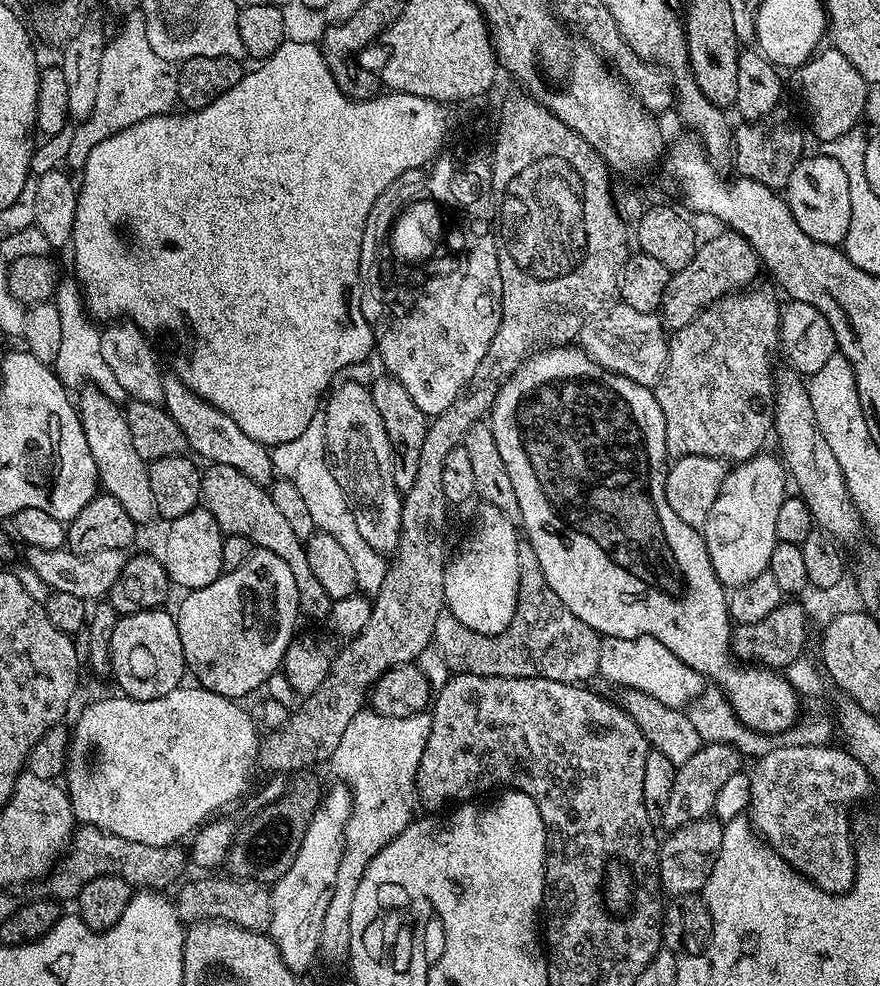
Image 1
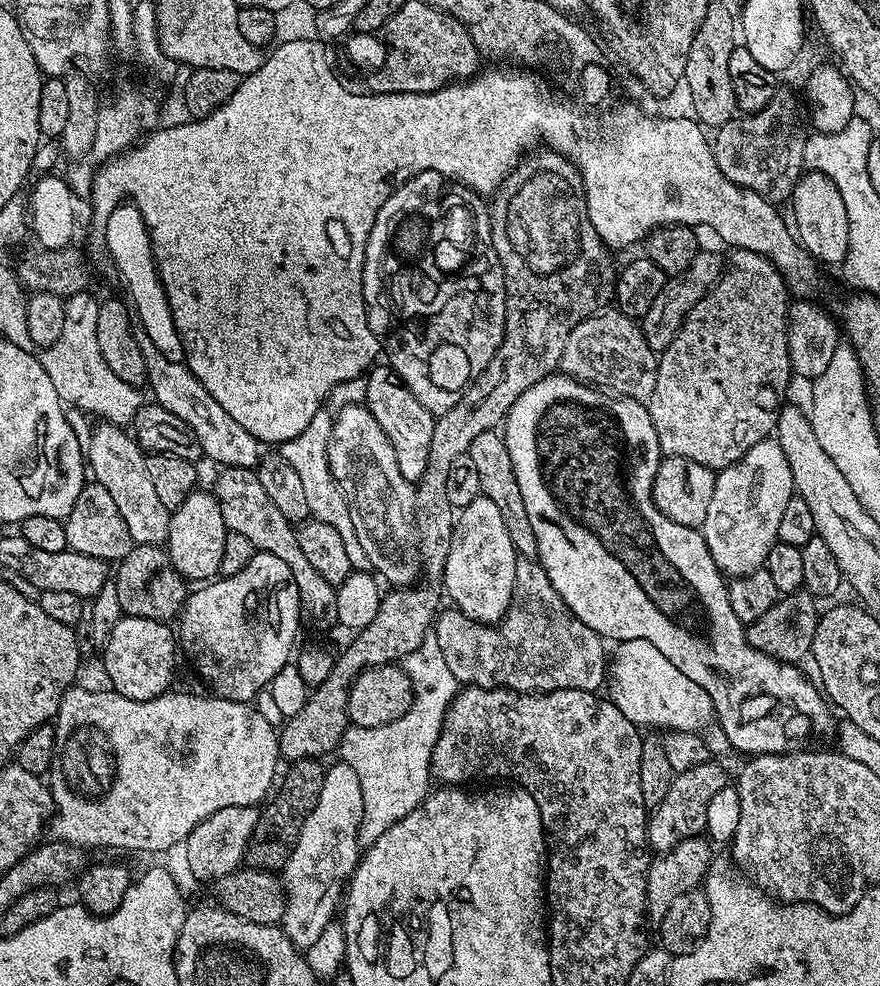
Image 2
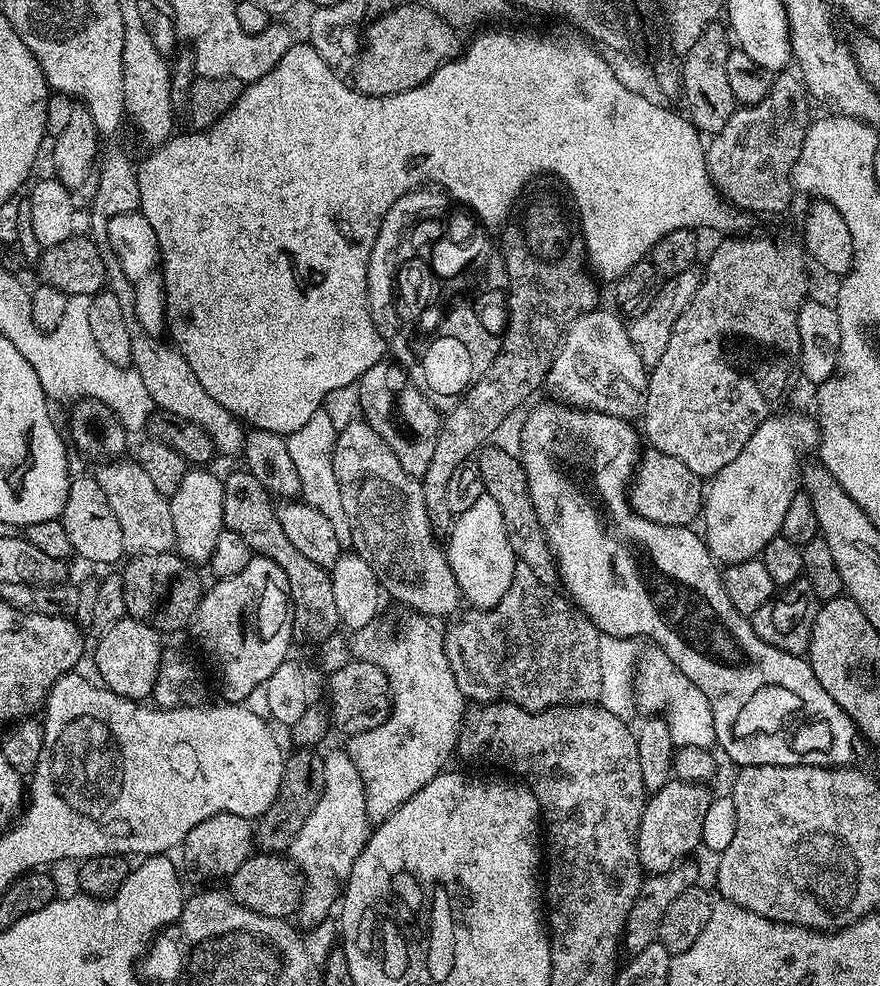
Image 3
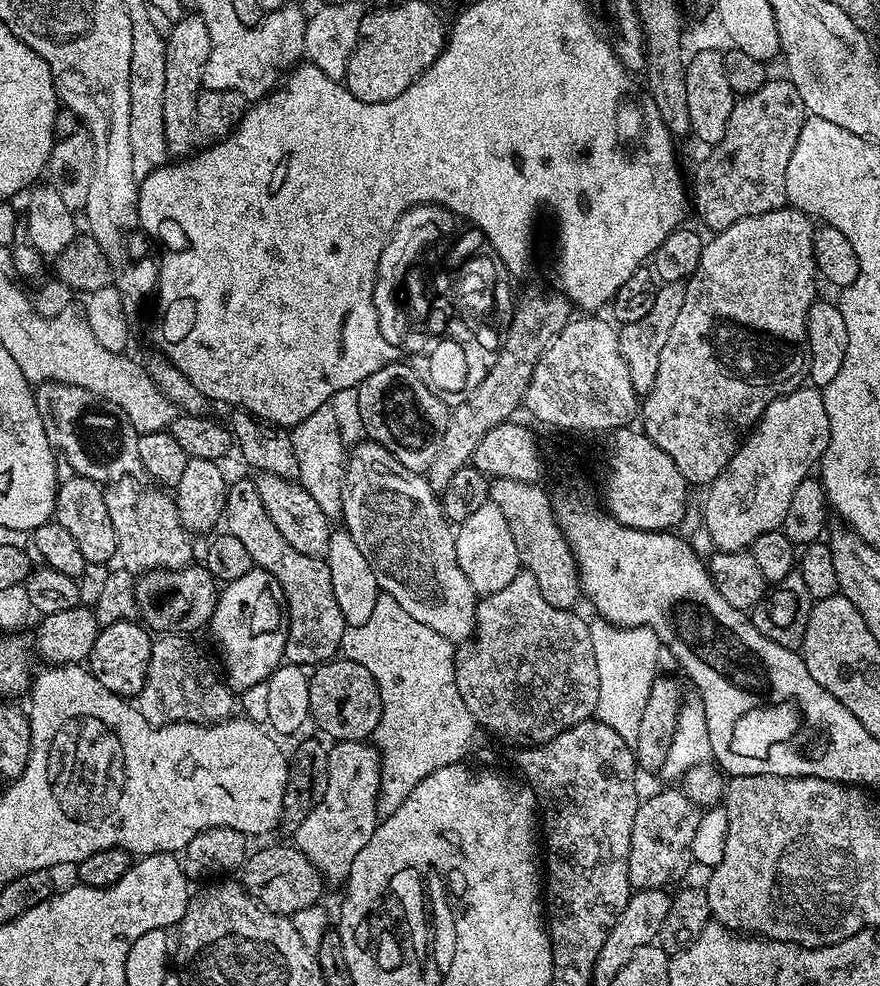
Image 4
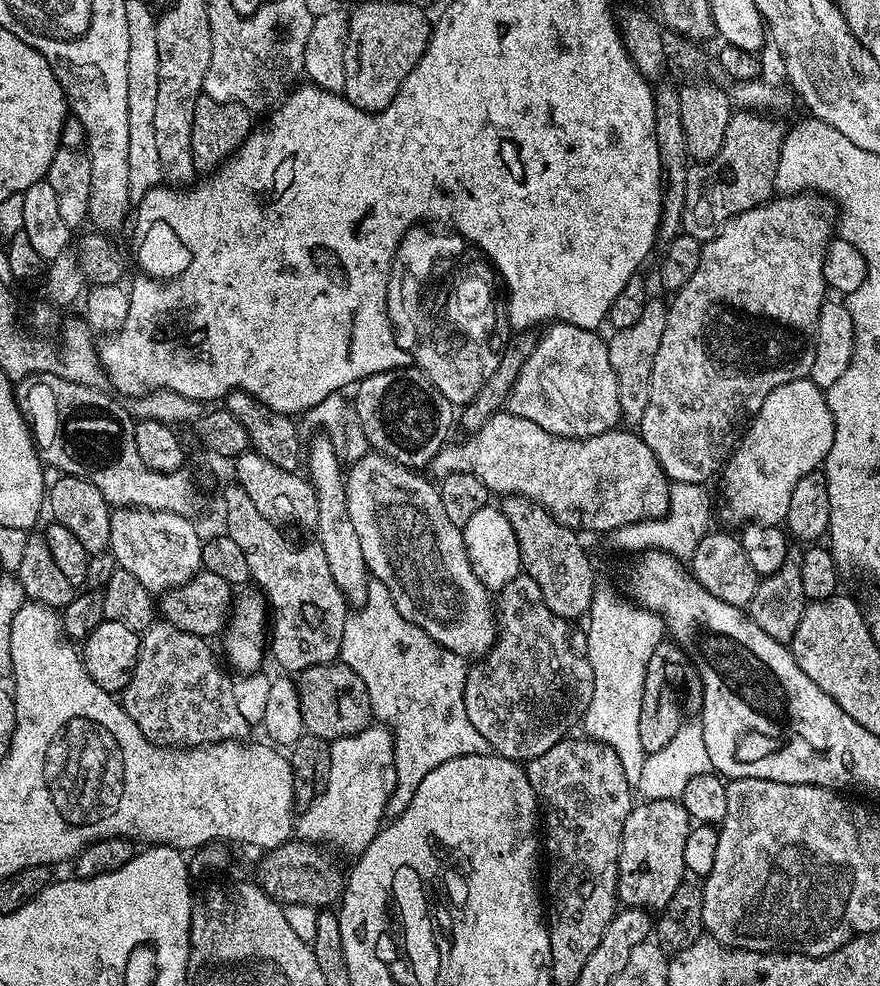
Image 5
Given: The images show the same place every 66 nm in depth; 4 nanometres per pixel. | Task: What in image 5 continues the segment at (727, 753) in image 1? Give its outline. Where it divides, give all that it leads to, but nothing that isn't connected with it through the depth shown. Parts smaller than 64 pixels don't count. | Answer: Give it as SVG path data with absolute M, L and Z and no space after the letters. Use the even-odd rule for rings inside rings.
M644 800L633 807L622 830L616 895L621 905L659 910L686 880L686 840L694 821L680 800Z

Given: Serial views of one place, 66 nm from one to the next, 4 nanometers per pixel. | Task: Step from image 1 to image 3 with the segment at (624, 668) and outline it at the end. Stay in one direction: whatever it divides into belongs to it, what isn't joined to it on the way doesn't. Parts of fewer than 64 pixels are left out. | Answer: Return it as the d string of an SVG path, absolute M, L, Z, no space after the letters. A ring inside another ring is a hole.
M655 646L648 647L641 653L636 666L637 709L644 714L662 714L664 721L670 726L670 738L677 749L684 747L700 747L711 749L716 743L714 734L714 716L710 710L710 702L706 702L706 694L678 670L664 651Z

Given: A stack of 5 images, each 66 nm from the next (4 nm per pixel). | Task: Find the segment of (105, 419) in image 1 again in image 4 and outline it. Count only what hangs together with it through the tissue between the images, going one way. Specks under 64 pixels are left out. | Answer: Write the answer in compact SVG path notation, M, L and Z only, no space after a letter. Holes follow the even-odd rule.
M125 478L104 488L106 510L110 510L110 522L114 522L119 563L133 574L153 572L156 568L188 567L194 560L193 537L179 518L175 500L167 491L139 488L136 482Z

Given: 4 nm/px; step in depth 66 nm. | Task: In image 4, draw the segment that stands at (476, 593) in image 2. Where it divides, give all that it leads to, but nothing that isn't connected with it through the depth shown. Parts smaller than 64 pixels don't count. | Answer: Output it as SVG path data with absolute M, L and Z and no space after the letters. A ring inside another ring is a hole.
M489 502L478 506L477 512L470 514L470 518L466 518L466 522L455 529L455 534L458 566L462 566L462 574L466 574L470 586L474 586L481 597L502 590L502 586L508 585L514 574L522 571L518 549L510 534L510 525L506 523L502 510L498 510L496 504Z

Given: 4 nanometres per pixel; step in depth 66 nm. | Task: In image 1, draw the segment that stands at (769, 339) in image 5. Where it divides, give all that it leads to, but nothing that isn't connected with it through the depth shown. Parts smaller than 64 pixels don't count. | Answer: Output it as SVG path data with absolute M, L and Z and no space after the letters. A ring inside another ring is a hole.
M753 286L743 292L733 292L731 296L723 296L722 299L715 300L709 308L703 308L689 324L675 329L671 333L668 342L668 361L663 374L660 375L660 383L654 389L658 398L658 406L662 406L662 418L666 418L666 446L669 457L709 456L710 458L720 458L725 462L739 462L757 455L763 449L760 447L763 446L764 439L767 436L769 439L770 433L773 431L772 405L776 399L772 359L778 356L780 348L780 310L782 304L781 301L776 301L777 293L771 287L769 287L770 289L760 287Z

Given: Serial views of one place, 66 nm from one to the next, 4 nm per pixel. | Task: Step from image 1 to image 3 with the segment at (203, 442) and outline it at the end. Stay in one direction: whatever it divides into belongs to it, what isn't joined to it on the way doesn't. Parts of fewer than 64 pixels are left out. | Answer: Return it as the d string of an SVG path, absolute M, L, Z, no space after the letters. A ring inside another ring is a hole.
M101 247L102 262L106 266L107 291L118 298L118 303L122 305L122 314L125 319L125 327L129 332L130 350L132 354L132 367L142 378L146 390L150 393L153 405L167 415L176 416L182 420L192 421L195 425L201 426L210 434L211 441L214 442L215 448L219 455L225 453L228 456L239 455L244 448L244 438L246 435L243 423L237 419L232 412L226 410L220 403L214 401L202 387L202 382L194 374L190 364L186 362L179 349L173 345L169 346L162 338L150 336L143 325L141 325L137 311L134 310L134 292L135 288L129 278L122 270L122 262L119 261L118 255L110 247Z

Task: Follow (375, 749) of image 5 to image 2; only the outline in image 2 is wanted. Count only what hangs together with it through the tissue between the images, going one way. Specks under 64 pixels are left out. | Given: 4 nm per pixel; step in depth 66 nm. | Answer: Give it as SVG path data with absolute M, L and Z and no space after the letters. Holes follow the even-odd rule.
M335 763L327 765L322 794L318 794L314 810L304 820L298 842L282 869L286 897L282 927L286 938L301 950L313 946L322 930L334 920L342 904L342 889L356 871L362 855L358 838L364 817L362 786L358 786L358 774L354 774L349 764Z

